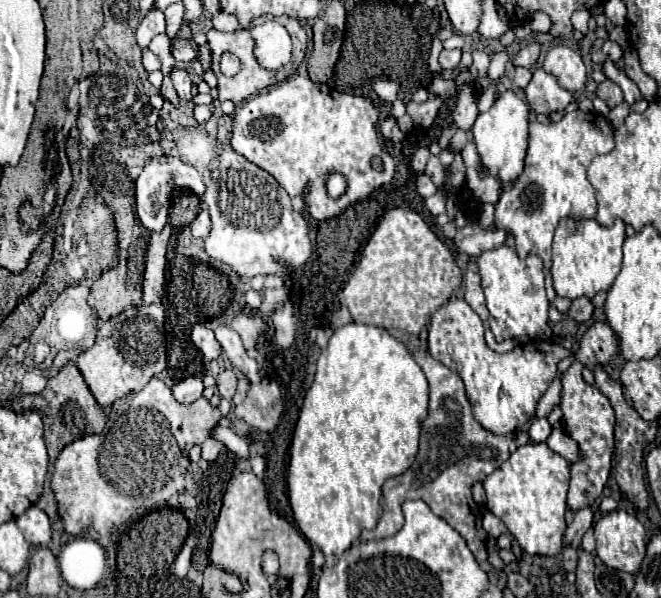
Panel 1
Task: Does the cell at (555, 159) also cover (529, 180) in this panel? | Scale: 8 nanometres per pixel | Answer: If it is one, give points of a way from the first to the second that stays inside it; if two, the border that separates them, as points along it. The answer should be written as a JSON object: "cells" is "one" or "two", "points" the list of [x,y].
{"cells":"one","points":[[546,157]]}

